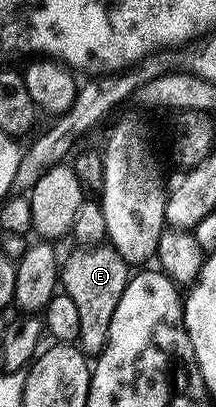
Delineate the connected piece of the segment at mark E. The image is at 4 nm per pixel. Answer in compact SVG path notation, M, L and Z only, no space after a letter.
M81 244L69 255L64 255L59 266L59 286L71 301L75 303L75 309L79 311L79 346L86 355L96 356L104 350L107 344L107 336L111 328L111 316L115 316L115 308L119 308L119 300L123 300L123 292L127 288L131 277L131 267L123 260L123 256L108 244Z

